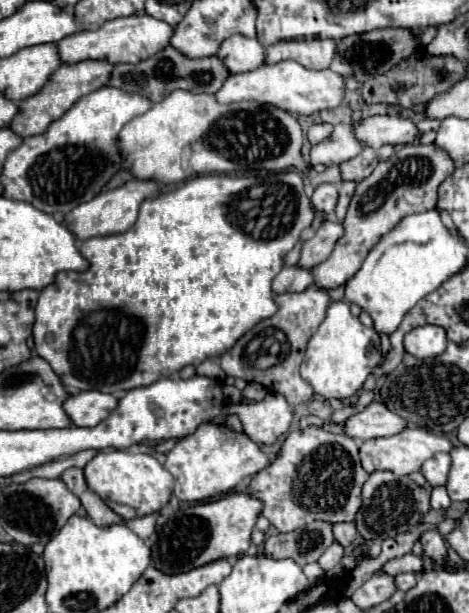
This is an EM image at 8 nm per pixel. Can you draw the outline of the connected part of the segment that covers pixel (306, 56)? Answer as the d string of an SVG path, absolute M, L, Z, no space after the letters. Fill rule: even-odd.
M310 39L310 41L278 41L268 47L268 59L264 63L278 63L294 59L300 65L320 71L328 69L336 53L336 43L332 39Z

